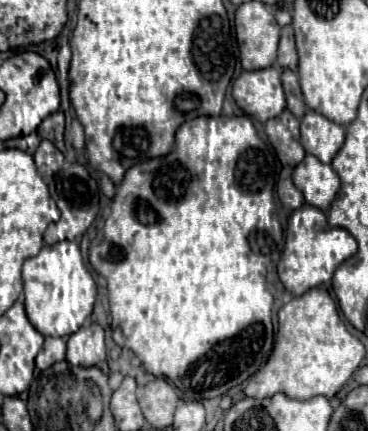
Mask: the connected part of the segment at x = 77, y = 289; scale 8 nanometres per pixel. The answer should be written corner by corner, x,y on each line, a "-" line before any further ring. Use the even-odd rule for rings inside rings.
61,241
55,245
43,245
39,255
29,257
23,263
23,293
27,317
41,335
69,337
91,315
97,285
83,263
79,245
75,241

